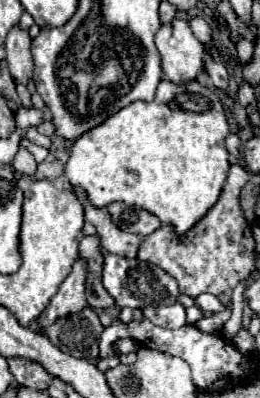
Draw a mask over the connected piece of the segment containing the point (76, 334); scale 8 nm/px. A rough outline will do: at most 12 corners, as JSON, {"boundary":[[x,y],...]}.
{"boundary":[[96,311],[56,319],[42,331],[60,351],[98,357],[104,327]]}

